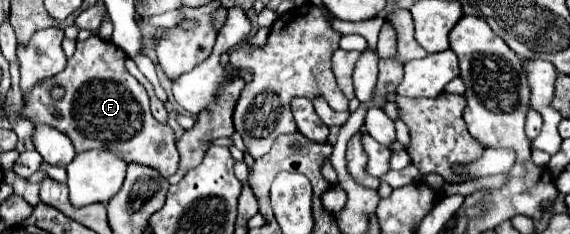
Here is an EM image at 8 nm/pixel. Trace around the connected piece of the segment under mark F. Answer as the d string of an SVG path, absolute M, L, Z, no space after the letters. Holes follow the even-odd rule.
M91 36L85 42L77 42L77 52L67 60L65 72L53 76L53 80L35 86L27 104L25 114L33 124L49 124L59 132L67 134L75 146L75 152L91 148L109 150L125 162L137 162L159 170L161 176L169 178L179 164L179 152L175 148L175 132L155 122L149 110L149 96L145 88L127 72L127 54L121 52L113 42ZM55 86L65 90L63 98L51 98Z

